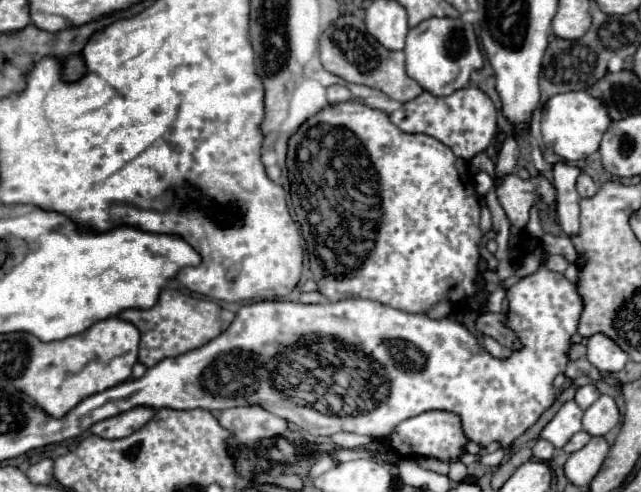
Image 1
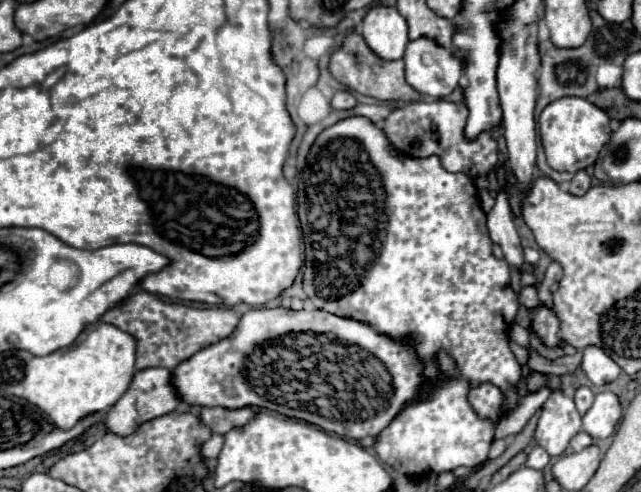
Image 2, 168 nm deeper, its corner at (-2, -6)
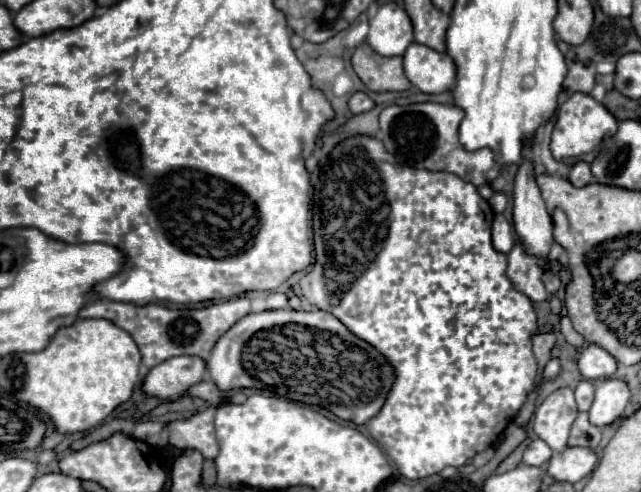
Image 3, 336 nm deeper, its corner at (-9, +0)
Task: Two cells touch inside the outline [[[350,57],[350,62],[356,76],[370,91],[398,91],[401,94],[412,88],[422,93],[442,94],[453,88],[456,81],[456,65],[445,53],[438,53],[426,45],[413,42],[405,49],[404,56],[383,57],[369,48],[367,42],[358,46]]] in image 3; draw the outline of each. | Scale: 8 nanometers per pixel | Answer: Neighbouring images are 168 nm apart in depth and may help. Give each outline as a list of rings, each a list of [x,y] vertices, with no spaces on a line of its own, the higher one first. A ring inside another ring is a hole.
[[[367,42],[358,46],[350,57],[356,76],[370,91],[398,91],[412,89],[403,68],[403,56],[383,57],[369,48]]]
[[[416,42],[405,49],[403,68],[412,88],[422,93],[448,92],[456,81],[456,65],[446,52],[438,53]]]

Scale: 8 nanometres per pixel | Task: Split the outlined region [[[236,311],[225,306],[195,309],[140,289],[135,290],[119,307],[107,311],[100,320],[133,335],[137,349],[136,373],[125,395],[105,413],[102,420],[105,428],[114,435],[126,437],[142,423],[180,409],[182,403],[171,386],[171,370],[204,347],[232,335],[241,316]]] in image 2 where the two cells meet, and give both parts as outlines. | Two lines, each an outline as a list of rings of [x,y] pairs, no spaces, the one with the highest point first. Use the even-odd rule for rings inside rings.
[[[135,290],[119,307],[107,311],[101,321],[119,327],[137,340],[136,370],[161,367],[173,370],[179,363],[192,357],[204,347],[214,345],[232,335],[240,320],[237,309],[225,306],[211,306],[198,309],[183,305],[180,301],[169,301],[145,290]]]
[[[161,367],[136,370],[128,391],[105,413],[102,423],[110,433],[126,437],[135,432],[142,423],[167,415],[180,409],[182,403],[171,386],[171,370]]]

